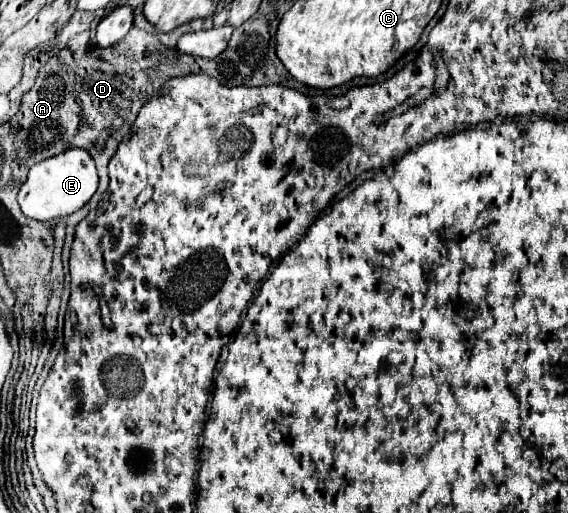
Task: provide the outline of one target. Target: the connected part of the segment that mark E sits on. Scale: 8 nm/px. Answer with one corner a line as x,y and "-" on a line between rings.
69,148
57,156
41,160
29,168
27,180
17,194
17,202
27,218
33,220
55,220
69,216
83,208
97,190
95,162
83,148

